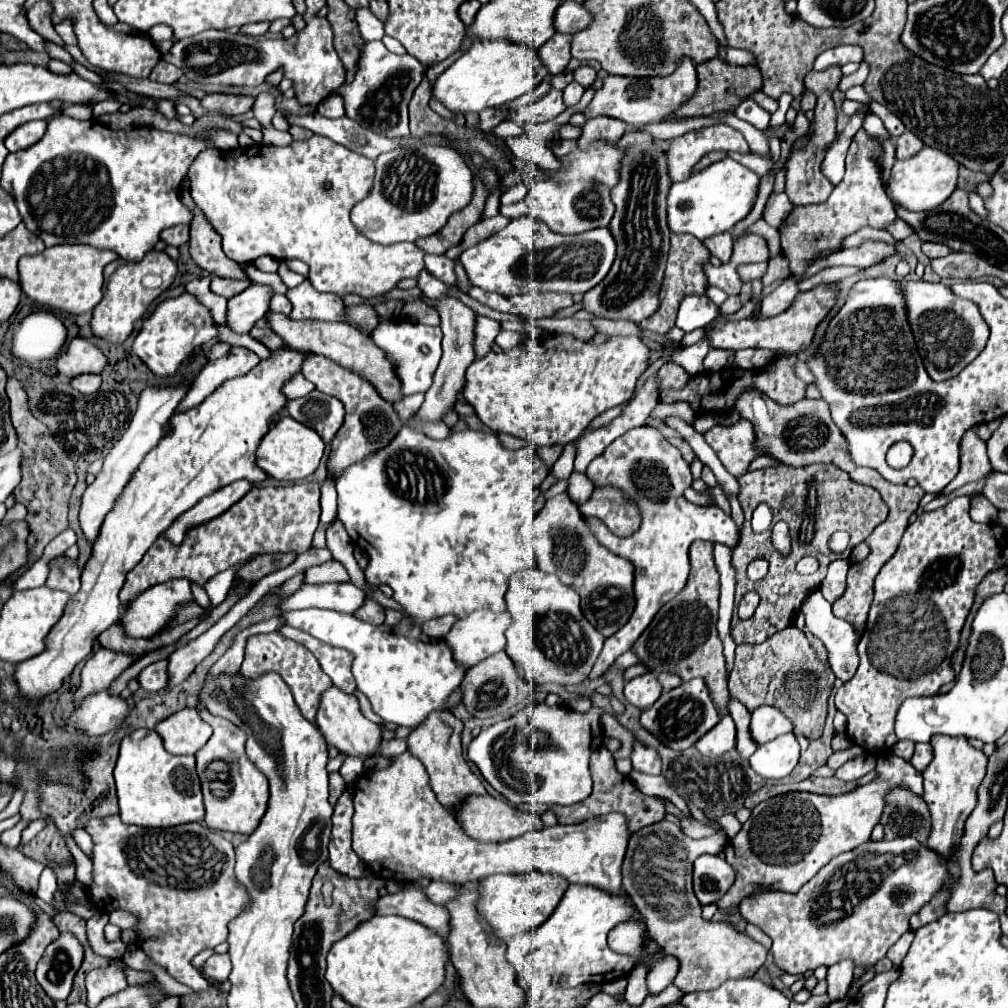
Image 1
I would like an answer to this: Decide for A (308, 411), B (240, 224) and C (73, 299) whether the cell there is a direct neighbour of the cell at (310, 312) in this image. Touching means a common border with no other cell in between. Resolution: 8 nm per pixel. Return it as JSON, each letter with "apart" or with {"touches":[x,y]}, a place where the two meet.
{"A":"apart","B":{"touches":[320,290]},"C":"apart"}

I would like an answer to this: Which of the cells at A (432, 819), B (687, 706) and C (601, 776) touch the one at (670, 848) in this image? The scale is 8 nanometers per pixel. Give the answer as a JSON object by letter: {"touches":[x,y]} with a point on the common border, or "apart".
{"A":{"touches":[621,867]},"B":"apart","C":{"touches":[647,825]}}

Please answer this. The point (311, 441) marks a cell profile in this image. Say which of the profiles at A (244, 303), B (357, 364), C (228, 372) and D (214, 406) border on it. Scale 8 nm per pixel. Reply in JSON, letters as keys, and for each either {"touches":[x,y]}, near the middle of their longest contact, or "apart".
{"A":"apart","B":"apart","C":"apart","D":{"touches":[259,443]}}

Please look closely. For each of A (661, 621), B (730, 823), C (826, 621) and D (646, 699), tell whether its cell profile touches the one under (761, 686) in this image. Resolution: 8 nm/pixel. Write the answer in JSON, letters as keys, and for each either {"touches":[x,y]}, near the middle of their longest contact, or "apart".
{"A":{"touches":[727,685]},"B":"apart","C":{"touches":[831,670]},"D":"apart"}

